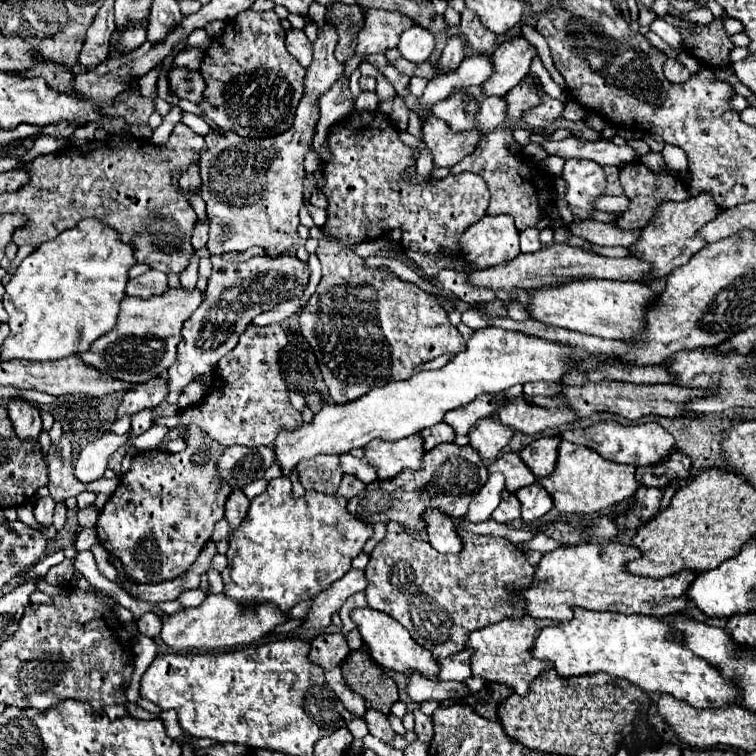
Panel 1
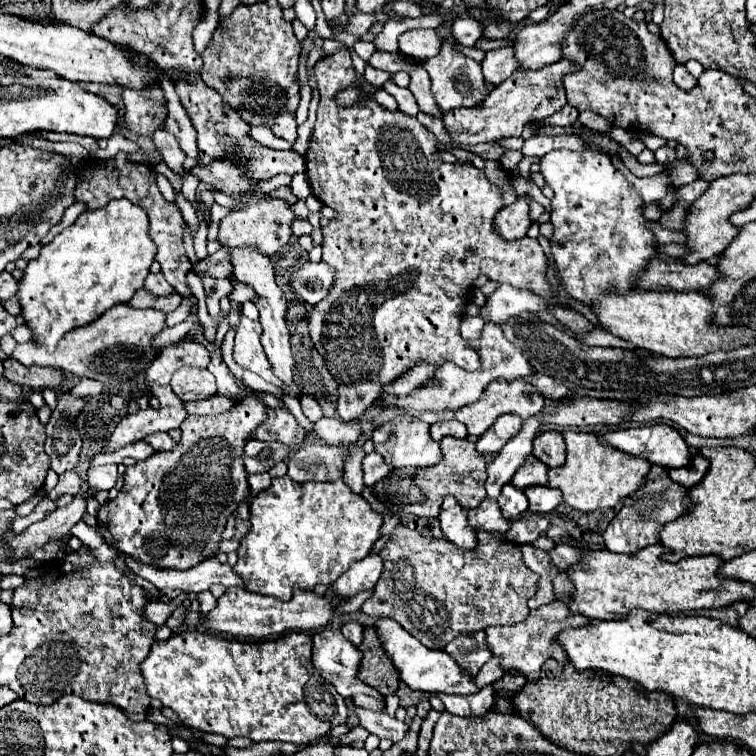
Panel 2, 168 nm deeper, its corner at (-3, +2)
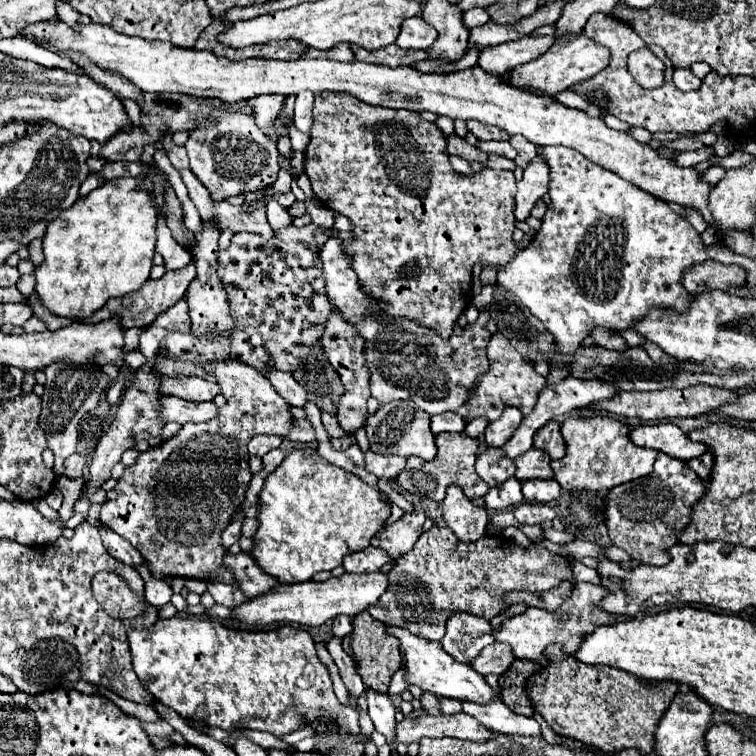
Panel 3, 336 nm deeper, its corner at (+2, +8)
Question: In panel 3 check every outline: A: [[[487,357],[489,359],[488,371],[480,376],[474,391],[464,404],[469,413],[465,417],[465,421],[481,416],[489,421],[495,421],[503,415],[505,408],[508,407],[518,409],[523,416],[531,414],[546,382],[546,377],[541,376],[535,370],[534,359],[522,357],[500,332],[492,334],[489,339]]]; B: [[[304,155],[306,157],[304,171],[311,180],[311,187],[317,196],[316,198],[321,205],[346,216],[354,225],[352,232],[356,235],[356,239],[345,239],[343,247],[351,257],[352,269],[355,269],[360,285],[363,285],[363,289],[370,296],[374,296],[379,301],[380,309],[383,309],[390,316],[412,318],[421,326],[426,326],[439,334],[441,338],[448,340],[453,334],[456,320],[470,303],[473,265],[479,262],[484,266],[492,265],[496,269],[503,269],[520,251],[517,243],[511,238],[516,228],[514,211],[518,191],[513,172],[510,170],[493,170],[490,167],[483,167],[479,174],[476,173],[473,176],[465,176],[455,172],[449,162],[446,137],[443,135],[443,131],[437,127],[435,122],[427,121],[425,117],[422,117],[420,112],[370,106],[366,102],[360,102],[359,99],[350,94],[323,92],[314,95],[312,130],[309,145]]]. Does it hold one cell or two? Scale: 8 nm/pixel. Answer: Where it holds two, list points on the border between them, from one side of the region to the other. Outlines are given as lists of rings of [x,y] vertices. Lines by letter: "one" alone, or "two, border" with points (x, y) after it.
A: one
B: one

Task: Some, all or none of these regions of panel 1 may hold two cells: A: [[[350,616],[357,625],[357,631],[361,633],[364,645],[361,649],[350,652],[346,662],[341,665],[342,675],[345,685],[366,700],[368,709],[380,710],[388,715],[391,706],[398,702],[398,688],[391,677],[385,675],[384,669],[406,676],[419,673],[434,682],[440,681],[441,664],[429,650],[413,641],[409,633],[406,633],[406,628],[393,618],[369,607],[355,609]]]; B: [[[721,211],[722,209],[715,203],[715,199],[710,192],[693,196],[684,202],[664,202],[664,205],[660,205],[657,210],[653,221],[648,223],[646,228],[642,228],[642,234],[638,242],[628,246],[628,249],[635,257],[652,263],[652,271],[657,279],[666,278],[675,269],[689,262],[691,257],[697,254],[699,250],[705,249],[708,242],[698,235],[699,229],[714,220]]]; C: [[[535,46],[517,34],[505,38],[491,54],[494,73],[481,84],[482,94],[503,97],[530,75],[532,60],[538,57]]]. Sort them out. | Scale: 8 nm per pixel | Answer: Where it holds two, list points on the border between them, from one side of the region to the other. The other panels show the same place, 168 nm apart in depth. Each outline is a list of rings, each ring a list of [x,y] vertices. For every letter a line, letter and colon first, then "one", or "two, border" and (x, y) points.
A: two, border (364, 645), (369, 654), (383, 669)
B: one
C: one

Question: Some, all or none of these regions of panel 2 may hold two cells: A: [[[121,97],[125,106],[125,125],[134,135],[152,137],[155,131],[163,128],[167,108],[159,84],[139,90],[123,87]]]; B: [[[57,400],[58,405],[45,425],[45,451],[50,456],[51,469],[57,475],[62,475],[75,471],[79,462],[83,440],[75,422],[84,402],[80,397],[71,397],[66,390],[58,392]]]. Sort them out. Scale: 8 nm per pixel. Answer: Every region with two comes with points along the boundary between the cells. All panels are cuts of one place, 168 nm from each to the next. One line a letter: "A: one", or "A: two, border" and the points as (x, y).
A: one
B: one

